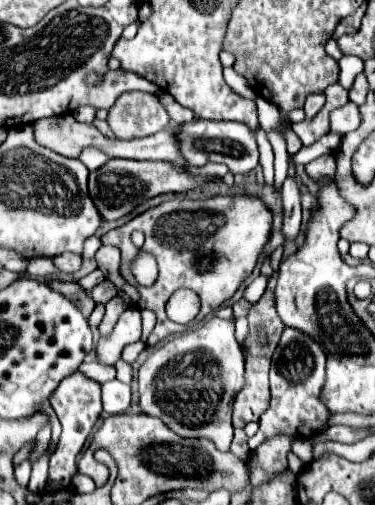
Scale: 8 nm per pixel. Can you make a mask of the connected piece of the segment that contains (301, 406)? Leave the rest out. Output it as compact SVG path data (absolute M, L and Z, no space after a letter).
M285 328L281 342L271 360L271 406L259 419L257 433L248 439L251 451L277 434L287 434L293 438L311 438L319 432L319 426L327 420L329 412L319 400L319 392L325 382L325 352L309 336Z

